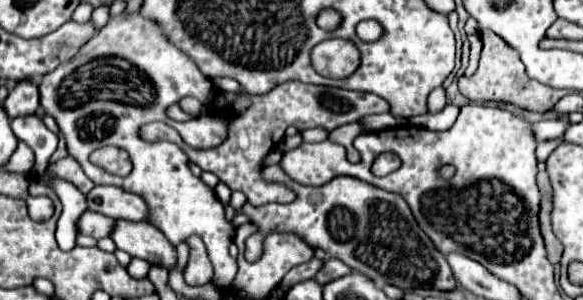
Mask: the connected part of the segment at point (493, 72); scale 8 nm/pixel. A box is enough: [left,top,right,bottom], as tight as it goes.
[459,29,567,111]

